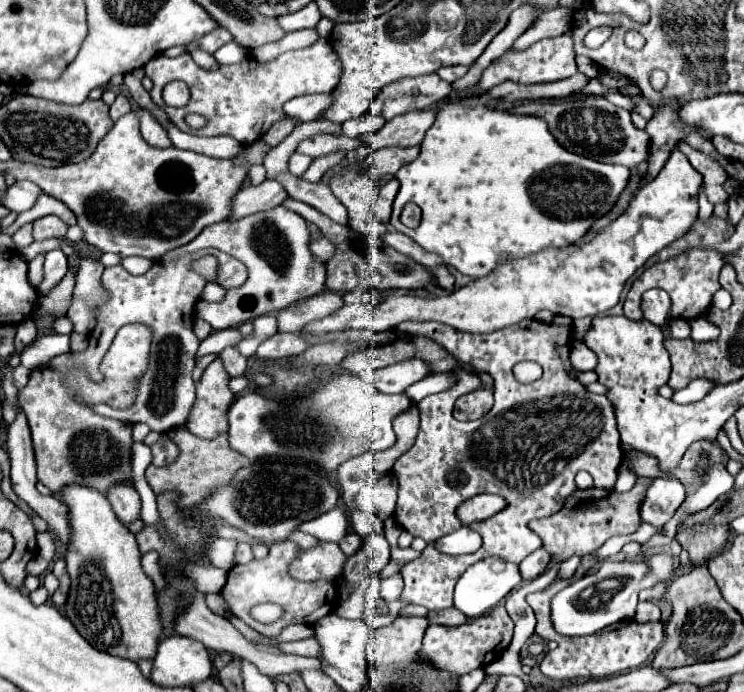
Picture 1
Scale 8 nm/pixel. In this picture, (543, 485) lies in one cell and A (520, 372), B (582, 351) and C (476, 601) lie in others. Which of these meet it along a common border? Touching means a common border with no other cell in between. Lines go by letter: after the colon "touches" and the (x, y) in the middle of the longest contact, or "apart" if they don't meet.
A: touches (532, 381)
B: touches (569, 356)
C: touches (473, 564)

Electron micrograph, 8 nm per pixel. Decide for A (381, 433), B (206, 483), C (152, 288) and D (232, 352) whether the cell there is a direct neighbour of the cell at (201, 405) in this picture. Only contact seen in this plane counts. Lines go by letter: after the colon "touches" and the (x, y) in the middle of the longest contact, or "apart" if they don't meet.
A: touches (228, 415)
B: touches (202, 437)
C: touches (193, 403)
D: touches (224, 367)

